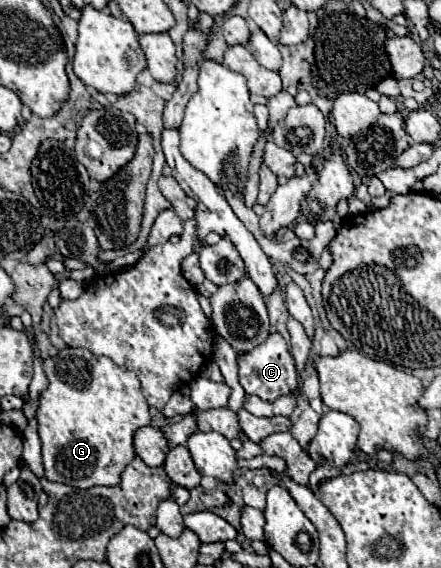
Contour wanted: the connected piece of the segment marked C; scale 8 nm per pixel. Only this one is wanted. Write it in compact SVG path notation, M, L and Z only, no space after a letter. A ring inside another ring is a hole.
M272 333L268 337L266 343L258 345L254 351L240 355L238 357L238 375L240 375L240 385L244 387L246 393L250 395L258 395L262 401L272 403L274 399L294 393L298 389L298 373L296 373L296 365L294 359L290 355L288 343L280 333Z

